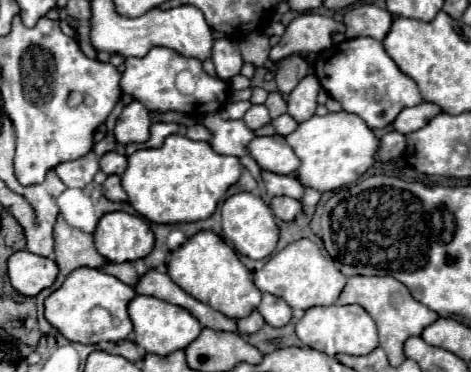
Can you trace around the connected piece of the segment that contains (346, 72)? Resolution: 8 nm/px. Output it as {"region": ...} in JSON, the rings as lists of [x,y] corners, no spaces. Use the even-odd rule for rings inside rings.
{"region":[[[353,38],[323,50],[315,60],[315,76],[331,98],[341,102],[345,112],[357,114],[371,130],[389,126],[403,108],[423,102],[417,84],[399,70],[383,44],[375,38]]]}

